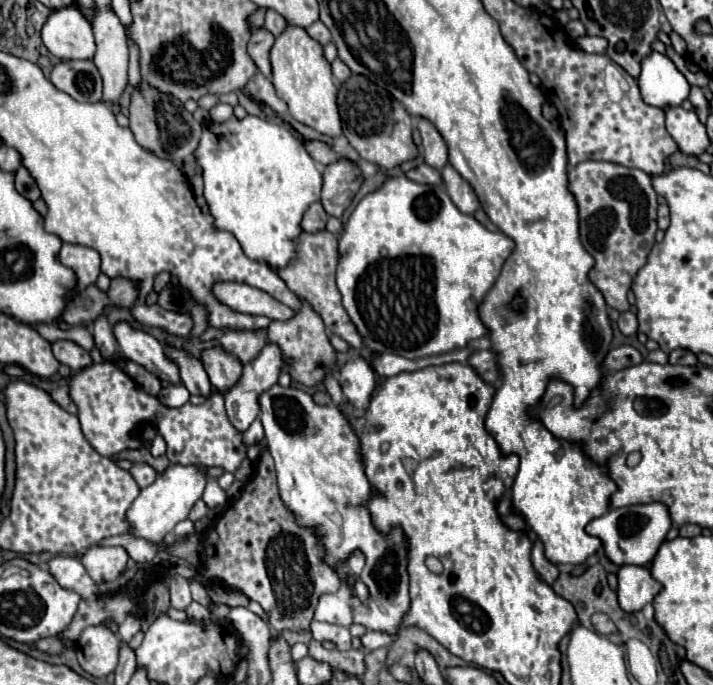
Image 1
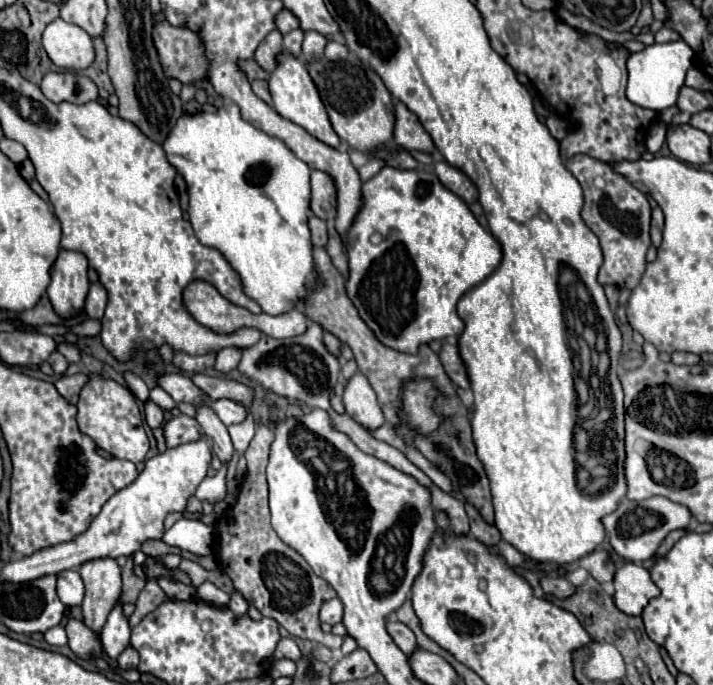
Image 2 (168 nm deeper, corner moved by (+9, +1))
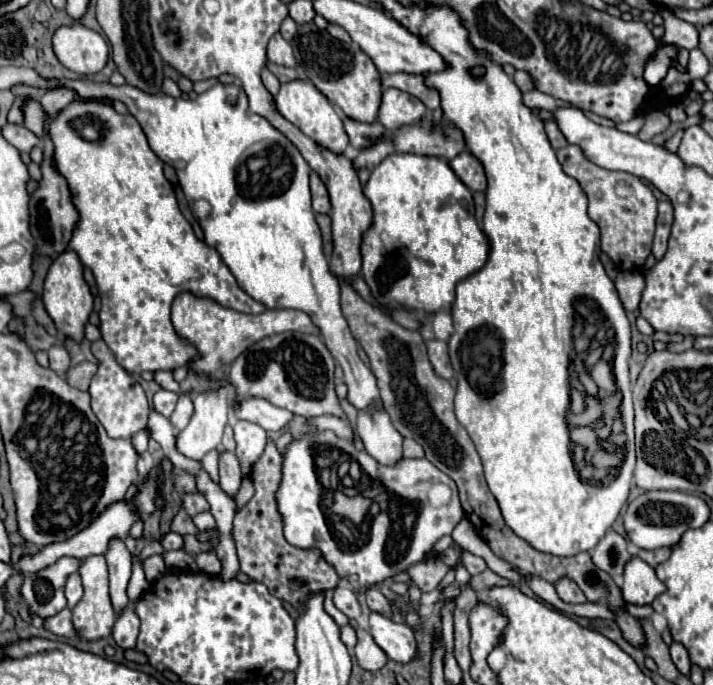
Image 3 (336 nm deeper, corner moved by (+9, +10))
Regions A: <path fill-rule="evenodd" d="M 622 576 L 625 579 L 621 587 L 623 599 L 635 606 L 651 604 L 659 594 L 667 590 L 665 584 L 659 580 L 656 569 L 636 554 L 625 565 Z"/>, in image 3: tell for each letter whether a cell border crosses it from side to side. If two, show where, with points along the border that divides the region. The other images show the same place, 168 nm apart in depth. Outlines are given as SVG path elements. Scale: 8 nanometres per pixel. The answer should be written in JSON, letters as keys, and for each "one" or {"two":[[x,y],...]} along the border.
{"A":"one"}

